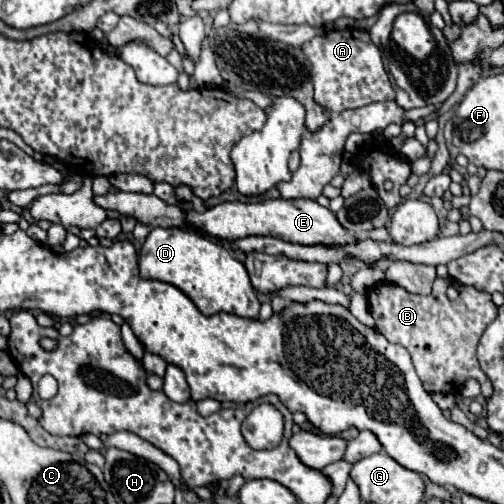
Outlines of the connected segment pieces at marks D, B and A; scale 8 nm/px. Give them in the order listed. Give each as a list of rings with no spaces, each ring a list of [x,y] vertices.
[[[153,228],[141,248],[139,270],[141,278],[161,280],[179,288],[205,316],[229,312],[241,318],[255,318],[259,314],[259,300],[245,266],[225,246],[201,234],[179,232],[179,228]]]
[[[441,278],[433,282],[433,290],[427,296],[409,294],[395,284],[381,284],[369,294],[371,314],[377,322],[377,330],[389,342],[407,348],[427,392],[455,392],[473,378],[481,384],[481,394],[489,398],[493,388],[479,368],[475,348],[487,324],[495,320],[497,306],[493,304],[489,292],[481,292],[471,286],[463,286],[457,300],[449,300],[445,290],[447,282]]]
[[[331,30],[303,44],[303,52],[311,62],[311,80],[315,86],[315,102],[331,112],[361,108],[373,102],[395,100],[395,90],[383,68],[379,48],[365,30]]]

